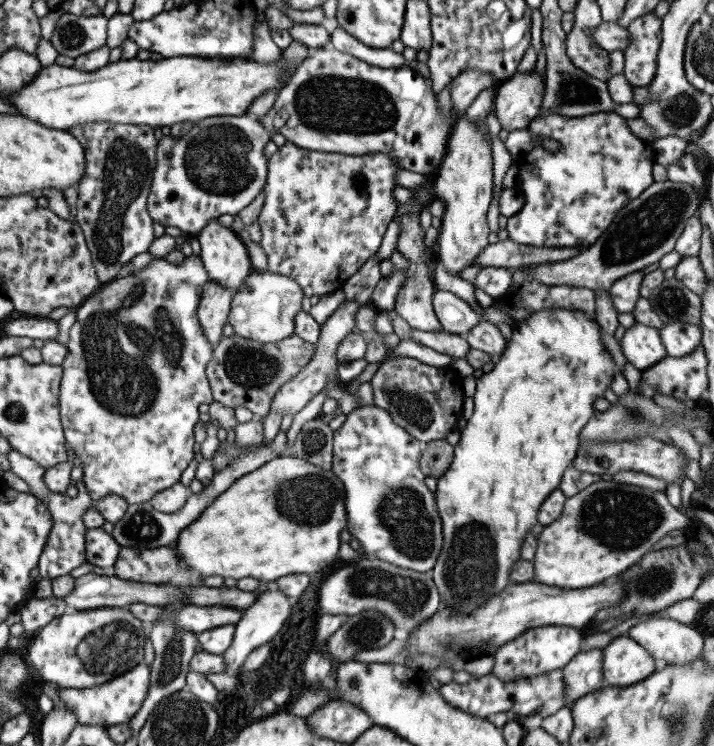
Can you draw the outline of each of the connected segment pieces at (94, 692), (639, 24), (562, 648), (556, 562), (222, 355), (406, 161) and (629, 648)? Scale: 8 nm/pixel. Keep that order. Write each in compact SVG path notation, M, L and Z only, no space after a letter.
M141 662L122 671L119 676L113 677L104 683L99 683L99 685L84 689L61 689L57 687L56 694L63 701L65 707L69 707L69 711L73 711L73 715L75 715L75 719L79 724L107 727L113 724L127 723L137 713L139 705L147 695L149 671L149 667Z
M649 12L627 25L629 43L622 50L622 74L629 86L646 86L655 75L656 56L661 44L661 21Z
M541 626L535 629L527 629L518 637L513 638L496 647L490 653L494 656L491 675L501 681L515 681L519 677L533 677L551 670L562 669L579 652L583 644L584 632L569 626Z
M615 481L595 482L585 490L577 492L575 496L565 500L563 512L557 520L547 524L537 540L535 555L530 560L533 564L533 581L545 586L557 586L565 590L575 588L589 588L599 584L609 576L619 576L625 568L639 561L641 556L649 550L665 534L679 528L689 528L690 520L677 510L667 500L665 492L656 492Z
M295 333L274 344L260 344L235 334L222 337L212 348L210 362L204 369L212 399L231 409L245 407L255 418L263 418L273 394L311 361L314 350L313 344Z
M327 46L319 47L310 51L303 61L297 65L295 71L291 73L291 76L289 76L289 80L287 80L287 83L284 84L284 87L277 92L275 100L273 101L273 104L271 108L269 108L267 114L265 114L261 120L257 121L259 121L259 124L261 124L261 126L271 135L277 132L277 134L284 136L286 142L304 150L351 156L378 153L389 156L395 164L399 164L399 166L405 170L417 172L417 174L433 176L435 171L439 168L439 166L441 166L443 155L446 154L446 143L449 137L449 132L451 132L451 128L453 128L453 124L457 119L451 116L450 110L445 113L445 115L441 115L441 113L439 113L439 109L437 108L439 108L439 105L437 105L436 94L433 93L433 89L431 89L431 79L417 74L417 72L413 71L411 67L408 67L407 64L403 64L401 67L397 67L396 69L377 68L376 66L369 66L369 64L367 64L367 62L363 62L363 60L353 58L351 54L345 54L345 52L339 52L339 50L335 50L331 46Z
M627 636L614 637L601 652L604 685L626 687L635 684L651 674L657 665L643 647Z

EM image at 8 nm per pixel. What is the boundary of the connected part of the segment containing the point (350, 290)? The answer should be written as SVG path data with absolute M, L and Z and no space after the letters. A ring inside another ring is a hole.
M372 255L343 283L341 290L345 301L351 300L359 305L370 303L373 288L381 278L380 261L381 258Z

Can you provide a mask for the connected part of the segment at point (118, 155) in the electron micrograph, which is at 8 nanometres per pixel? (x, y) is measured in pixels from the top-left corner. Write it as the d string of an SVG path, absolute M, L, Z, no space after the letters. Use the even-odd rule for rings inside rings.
M87 122L71 126L67 130L81 146L85 154L85 169L77 186L77 201L75 201L76 224L82 230L84 241L89 249L97 280L102 285L115 279L115 274L121 266L131 258L145 252L153 241L151 220L145 205L149 194L149 185L155 167L155 150L157 140L154 130L149 125L132 125L112 122Z

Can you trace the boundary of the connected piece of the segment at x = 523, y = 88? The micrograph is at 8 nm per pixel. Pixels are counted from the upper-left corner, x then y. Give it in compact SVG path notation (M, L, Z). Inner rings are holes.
M533 68L529 74L515 73L496 86L492 111L500 128L507 132L527 129L543 97L543 77Z

